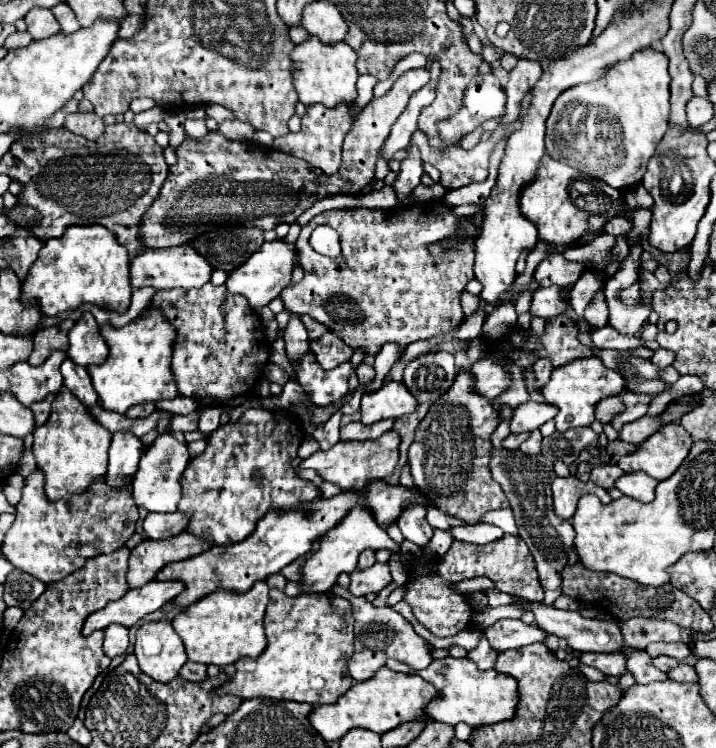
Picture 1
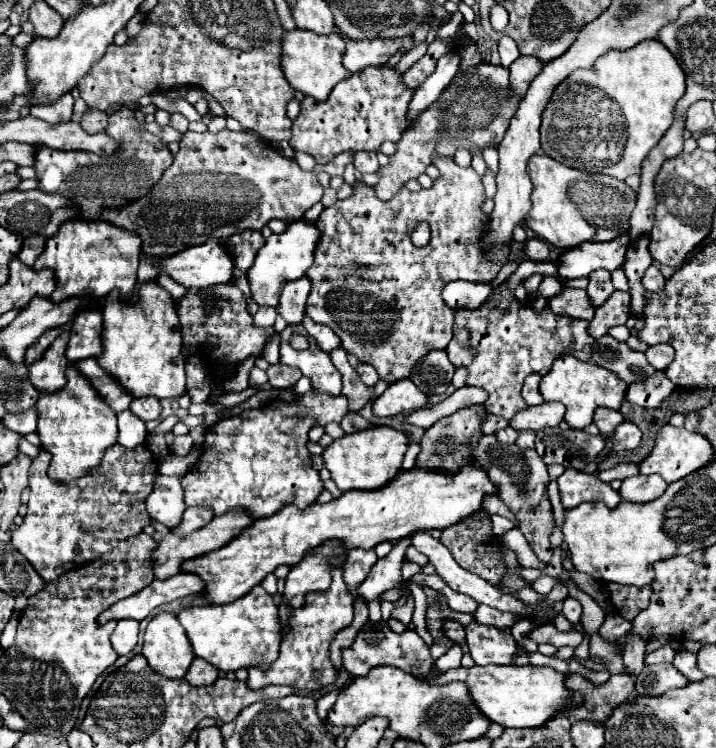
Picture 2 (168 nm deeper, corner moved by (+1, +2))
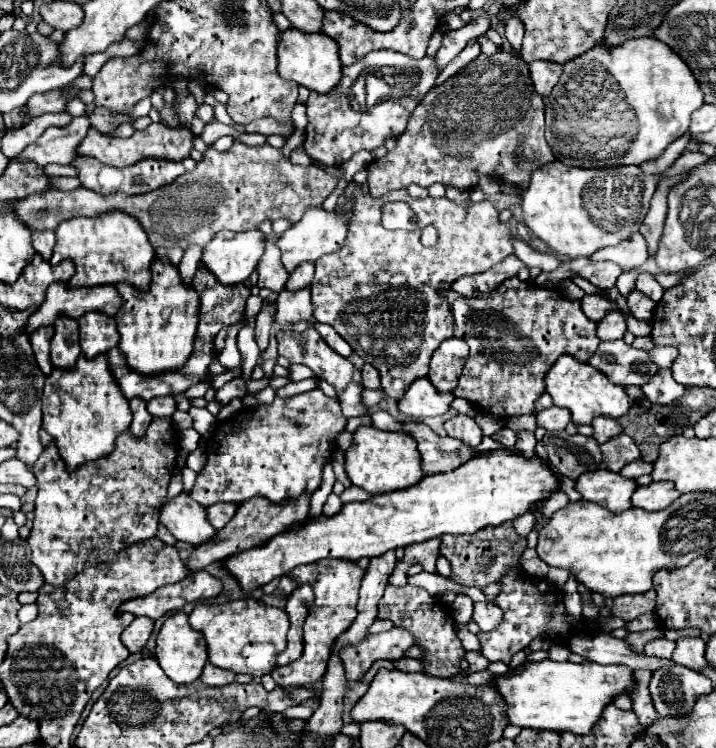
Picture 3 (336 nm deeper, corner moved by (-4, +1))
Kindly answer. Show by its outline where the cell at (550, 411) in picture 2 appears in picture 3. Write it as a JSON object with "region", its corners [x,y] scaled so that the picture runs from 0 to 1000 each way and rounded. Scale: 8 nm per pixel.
{"region":[[[771,543],[765,548],[757,548],[749,553],[749,564],[751,570],[760,570],[763,575],[788,575],[796,564],[796,551],[791,551],[791,545],[779,545]]]}

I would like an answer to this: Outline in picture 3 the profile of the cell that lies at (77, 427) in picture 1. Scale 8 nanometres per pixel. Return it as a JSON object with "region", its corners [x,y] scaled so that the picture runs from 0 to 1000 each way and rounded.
{"region":[[[112,473],[98,497],[75,492],[64,505],[59,553],[59,572],[75,586],[95,628],[106,628],[123,615],[148,610],[154,599],[159,599],[162,586],[182,572],[184,561],[182,537],[176,537],[176,529],[170,529],[170,521],[159,513],[154,487],[148,487],[148,473],[134,476],[131,481],[120,481],[120,476]]]}

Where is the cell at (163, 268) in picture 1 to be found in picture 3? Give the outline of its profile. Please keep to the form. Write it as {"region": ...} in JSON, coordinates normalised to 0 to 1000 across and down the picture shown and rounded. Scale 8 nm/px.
{"region":[[[310,307],[285,332],[282,353],[291,356],[291,361],[299,364],[310,380],[335,380],[355,364],[360,348],[369,340],[369,326],[372,316],[363,307]]]}

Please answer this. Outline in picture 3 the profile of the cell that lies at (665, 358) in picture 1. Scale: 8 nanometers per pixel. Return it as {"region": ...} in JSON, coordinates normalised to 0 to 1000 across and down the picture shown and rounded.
{"region":[[[913,463],[905,473],[908,473],[908,479],[911,479],[911,484],[916,489],[936,492],[939,484],[944,481],[944,476],[947,476],[947,468],[944,465],[936,465],[936,463]]]}

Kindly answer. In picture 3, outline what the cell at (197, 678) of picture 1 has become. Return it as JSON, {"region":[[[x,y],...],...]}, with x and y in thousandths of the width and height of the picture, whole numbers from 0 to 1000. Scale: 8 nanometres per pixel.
{"region":[[[293,885],[285,890],[285,898],[279,904],[279,909],[285,914],[291,914],[291,917],[316,917],[316,914],[327,912],[327,906],[330,906],[327,898],[316,898],[313,893],[304,893],[304,890],[293,888]]]}

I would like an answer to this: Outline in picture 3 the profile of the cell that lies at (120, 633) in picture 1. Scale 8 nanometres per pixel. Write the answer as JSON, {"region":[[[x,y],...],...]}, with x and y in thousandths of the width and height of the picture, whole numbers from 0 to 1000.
{"region":[[[201,824],[187,826],[187,832],[170,845],[170,858],[176,861],[182,872],[196,872],[204,864],[212,848],[212,840],[215,840],[215,829],[201,826]]]}

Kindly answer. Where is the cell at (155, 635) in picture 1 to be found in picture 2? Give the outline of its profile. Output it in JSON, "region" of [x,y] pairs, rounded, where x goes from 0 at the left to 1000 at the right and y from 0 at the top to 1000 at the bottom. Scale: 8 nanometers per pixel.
{"region":[[[222,820],[208,830],[197,876],[214,897],[233,908],[253,908],[272,881],[258,841],[239,820]]]}

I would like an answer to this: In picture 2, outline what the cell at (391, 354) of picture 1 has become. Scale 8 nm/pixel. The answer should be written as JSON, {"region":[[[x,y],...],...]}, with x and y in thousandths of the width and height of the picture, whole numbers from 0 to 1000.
{"region":[[[432,523],[426,528],[418,528],[418,533],[412,533],[409,539],[381,533],[367,544],[342,547],[328,557],[303,563],[286,576],[284,595],[289,598],[284,598],[278,616],[253,640],[258,656],[258,675],[292,678],[297,680],[297,689],[311,689],[325,680],[342,680],[353,694],[376,691],[401,672],[412,672],[419,680],[437,675],[451,654],[451,643],[446,632],[434,624],[434,606],[429,603],[432,590],[429,579],[440,566],[457,568],[459,563],[476,563],[485,552],[487,552],[487,533],[482,533],[482,528],[465,531]]]}

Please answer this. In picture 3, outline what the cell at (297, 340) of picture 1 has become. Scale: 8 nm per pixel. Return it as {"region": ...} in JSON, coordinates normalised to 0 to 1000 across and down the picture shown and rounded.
{"region":[[[419,353],[408,366],[405,374],[399,380],[399,388],[419,388],[419,385],[430,385],[439,369],[439,353]]]}

